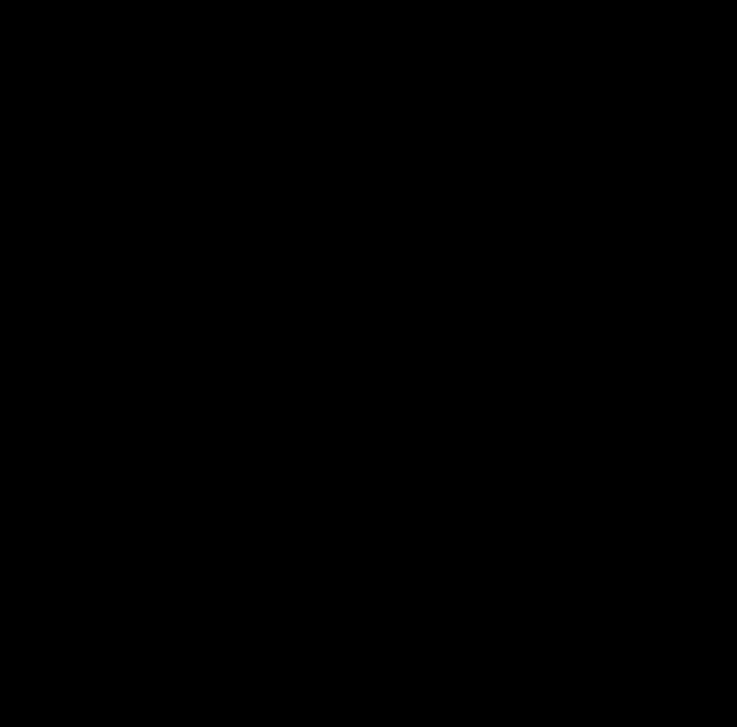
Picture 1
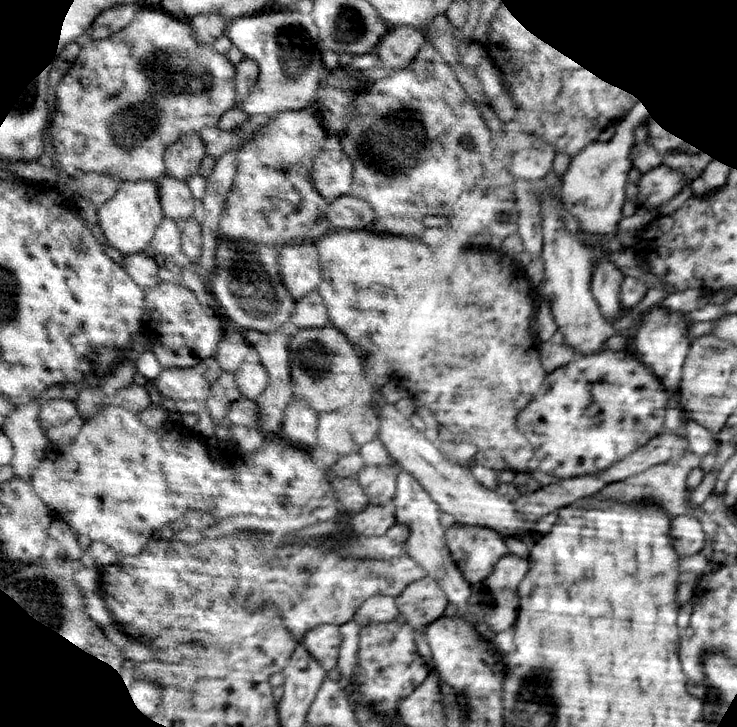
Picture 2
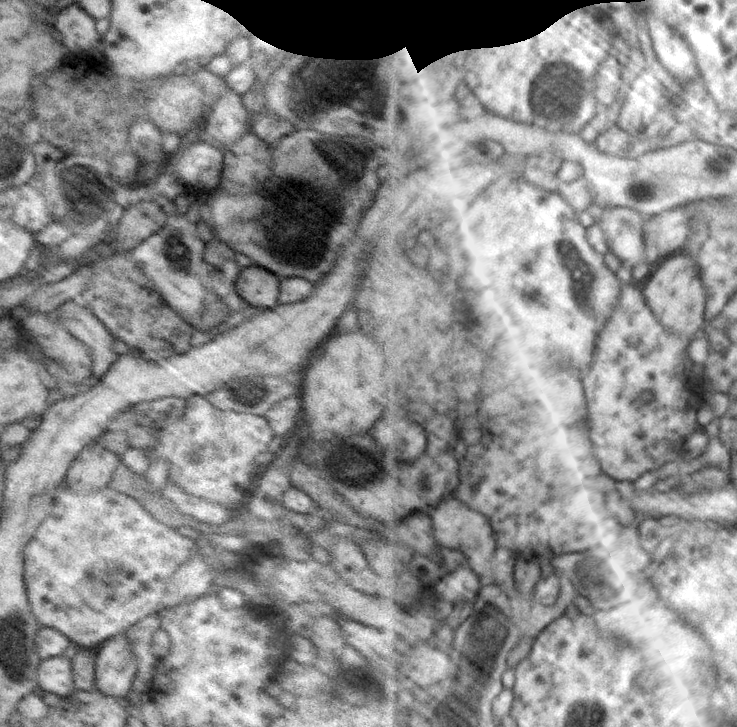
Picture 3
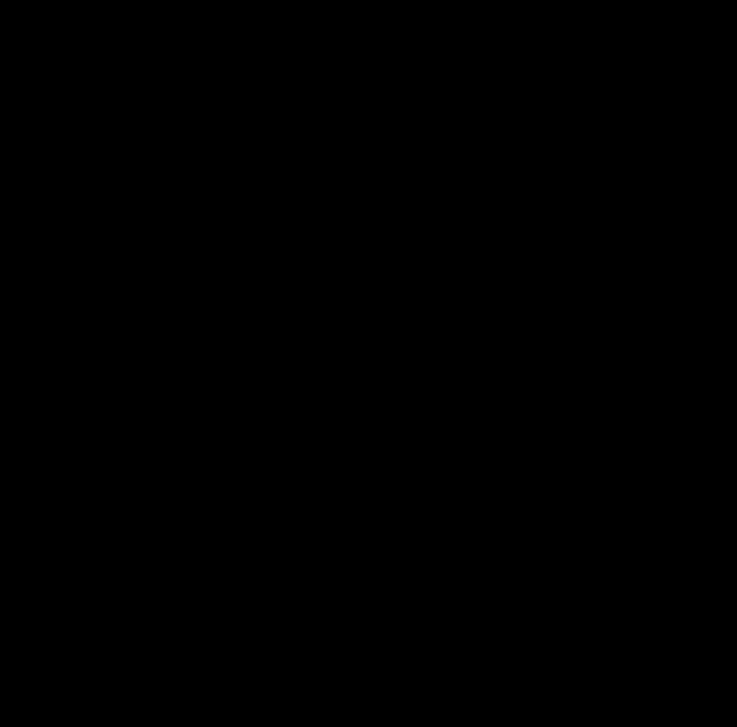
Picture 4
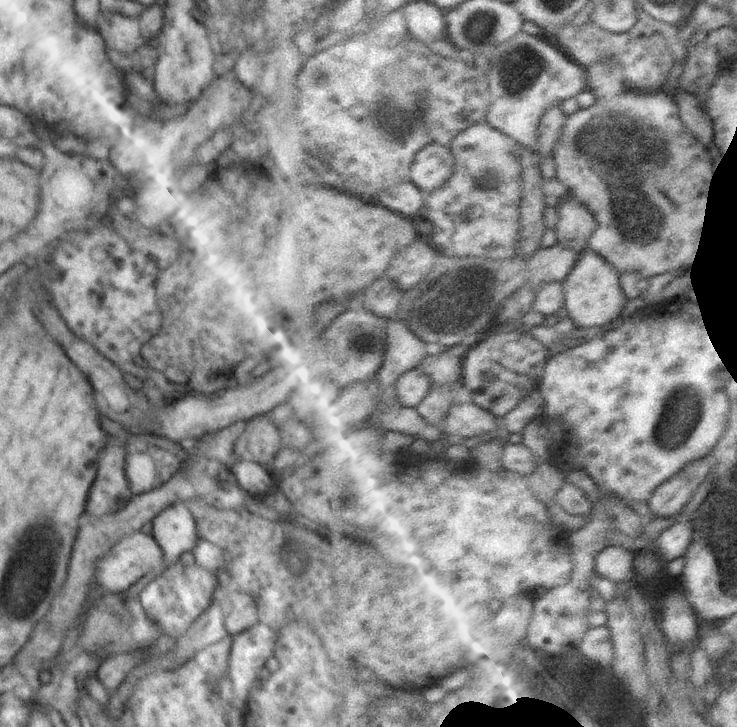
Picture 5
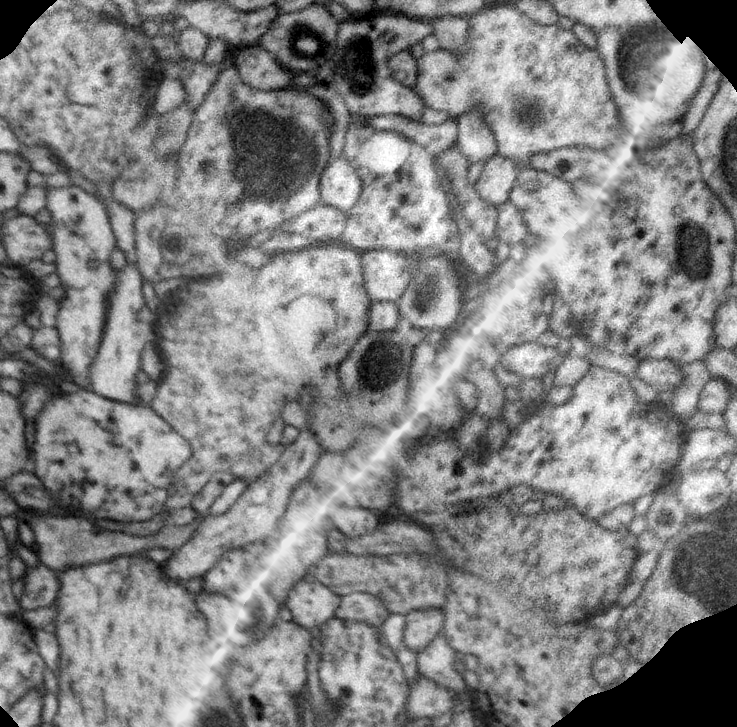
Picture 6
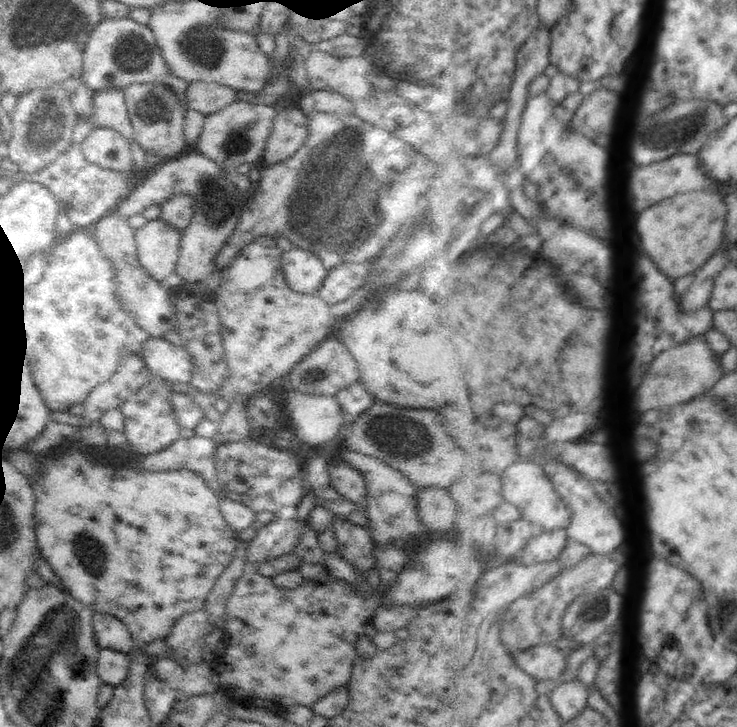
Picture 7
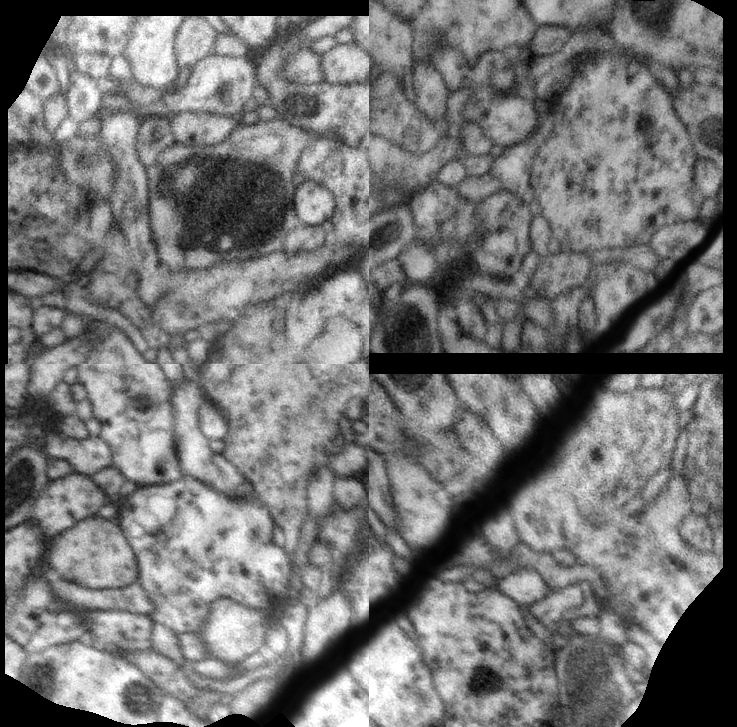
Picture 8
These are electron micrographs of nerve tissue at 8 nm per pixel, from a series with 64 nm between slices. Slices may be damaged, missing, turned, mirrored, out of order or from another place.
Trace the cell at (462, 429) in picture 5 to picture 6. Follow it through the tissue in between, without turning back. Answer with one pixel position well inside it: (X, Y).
(530, 359)

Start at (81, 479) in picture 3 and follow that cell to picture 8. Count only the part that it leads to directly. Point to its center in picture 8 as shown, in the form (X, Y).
(511, 118)

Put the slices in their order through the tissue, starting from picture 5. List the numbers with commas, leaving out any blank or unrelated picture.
5, 2, 6, 7, 8, 3

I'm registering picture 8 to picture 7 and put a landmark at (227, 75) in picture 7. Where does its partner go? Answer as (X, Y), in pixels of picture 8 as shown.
(166, 47)

